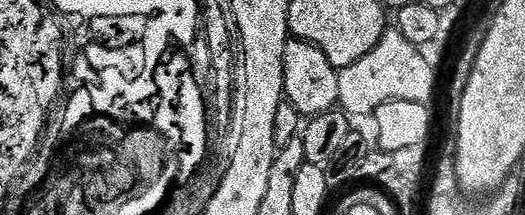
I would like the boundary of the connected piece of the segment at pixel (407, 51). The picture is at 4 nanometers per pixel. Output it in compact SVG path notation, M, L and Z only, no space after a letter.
M395 27L385 29L382 39L378 39L378 47L374 51L362 55L358 63L350 63L350 67L339 70L338 105L349 118L371 118L382 103L405 101L406 103L422 103L428 105L436 93L436 73L430 62L424 58L425 50L419 45L410 43L406 35Z

